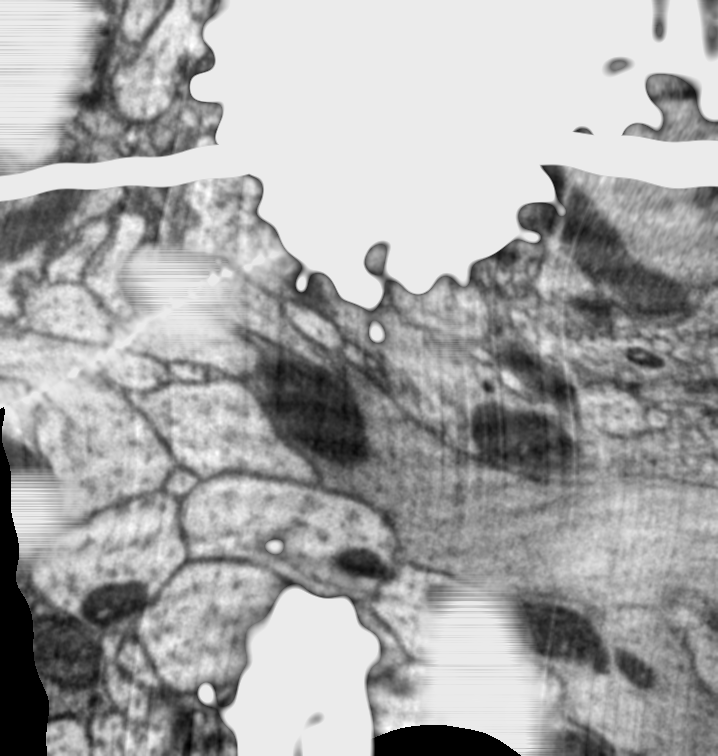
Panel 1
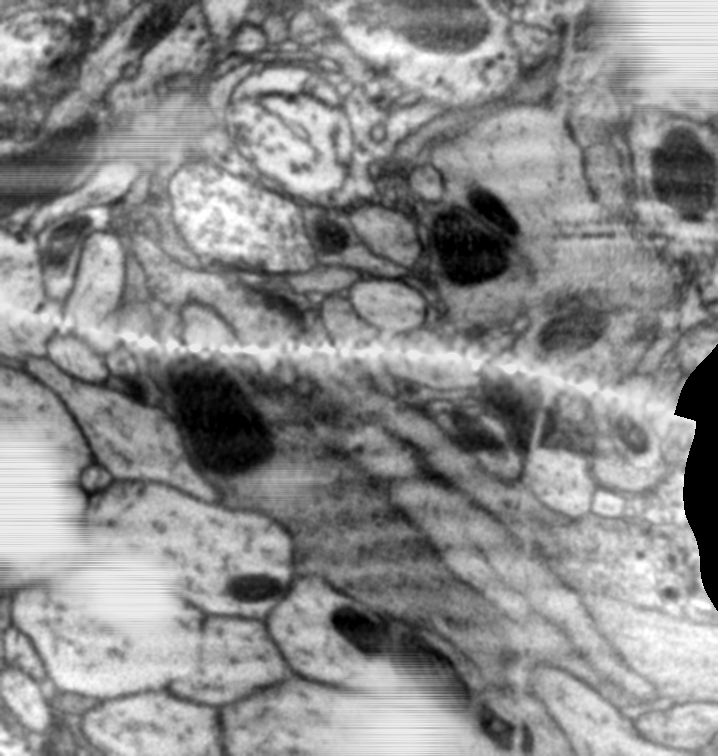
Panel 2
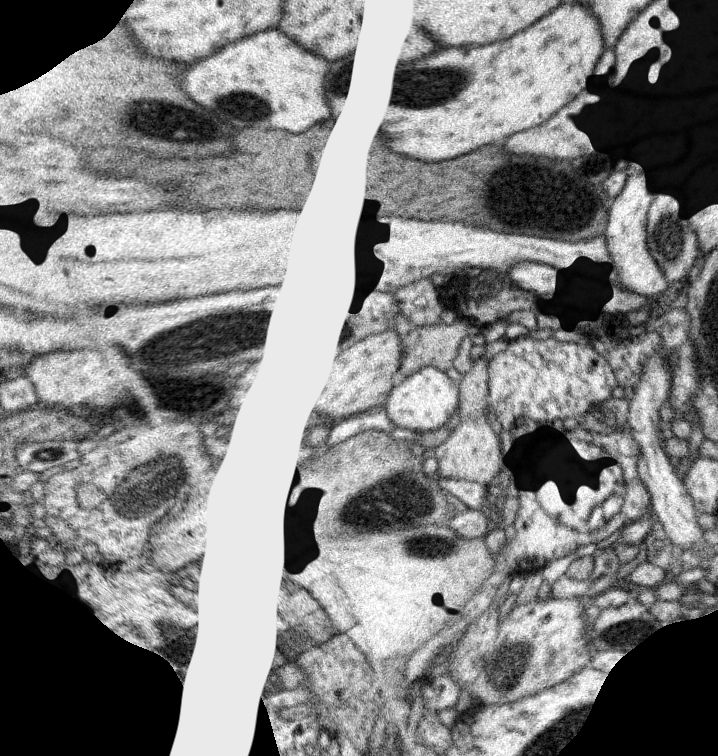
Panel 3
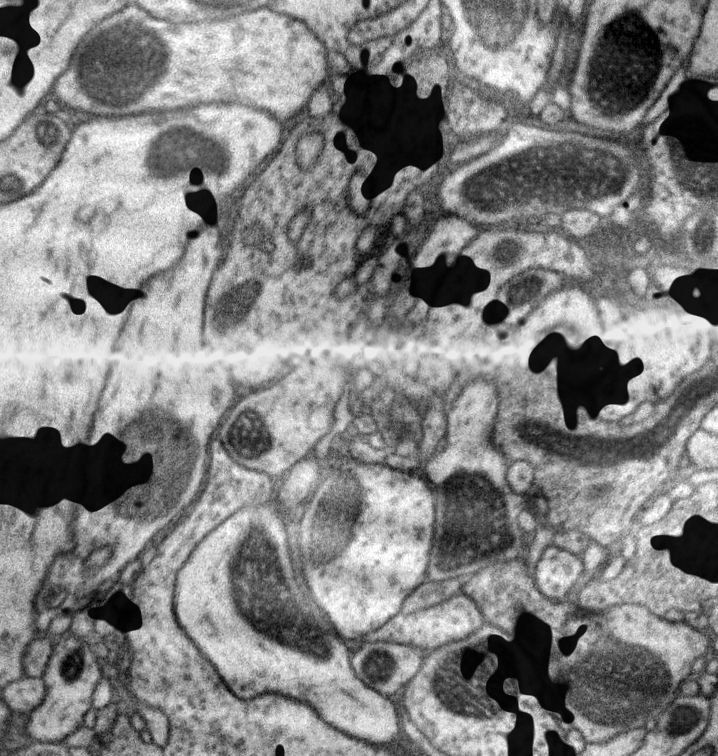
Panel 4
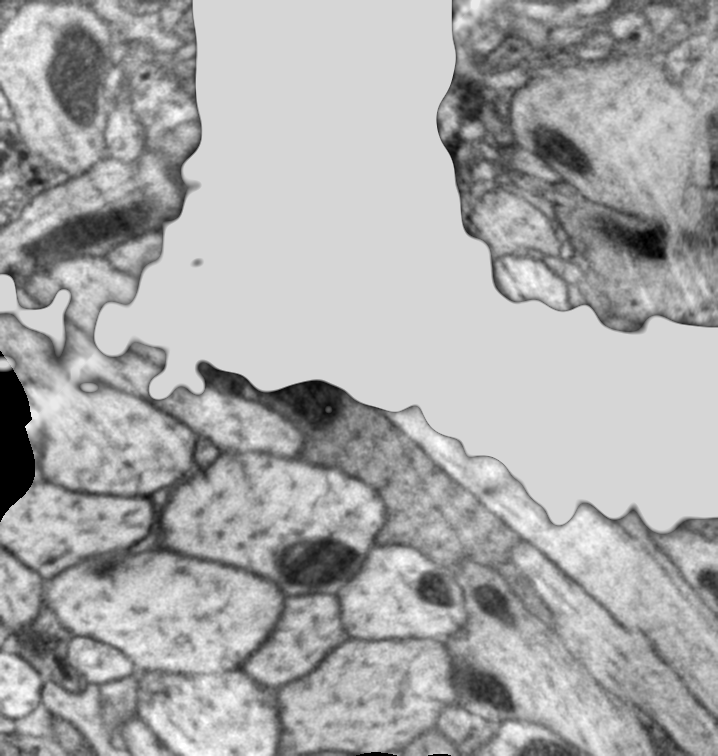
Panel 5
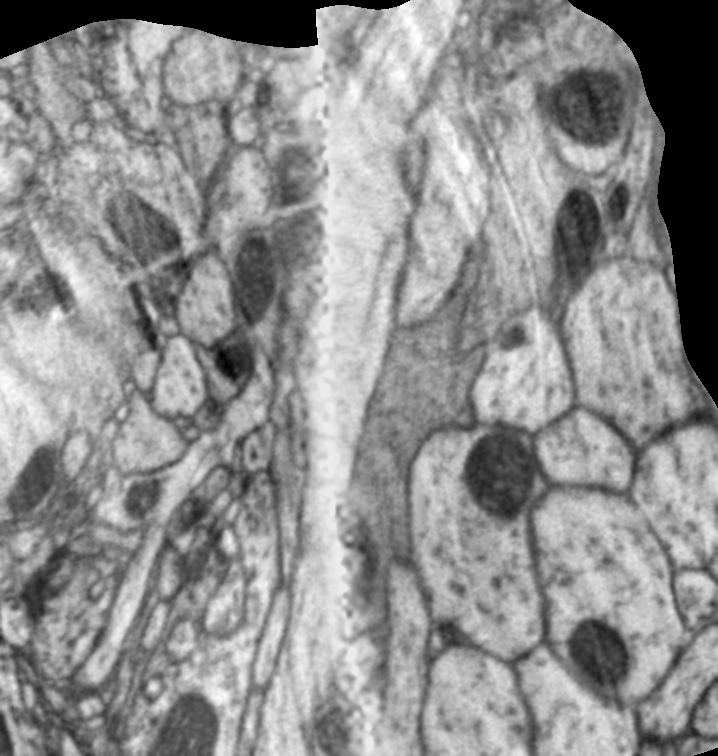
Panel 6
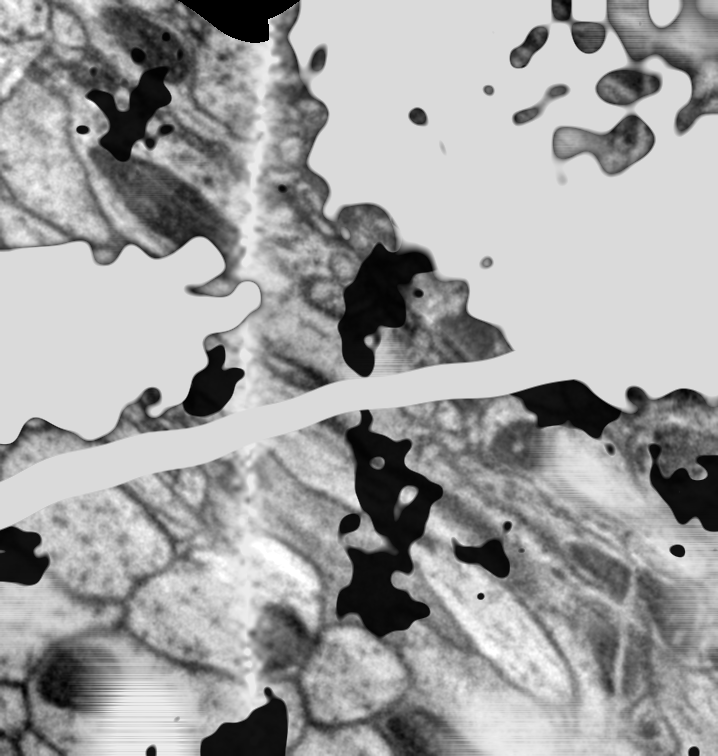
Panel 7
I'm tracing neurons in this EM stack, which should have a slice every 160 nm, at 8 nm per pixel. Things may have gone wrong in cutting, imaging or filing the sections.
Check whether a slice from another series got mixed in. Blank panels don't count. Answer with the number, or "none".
4

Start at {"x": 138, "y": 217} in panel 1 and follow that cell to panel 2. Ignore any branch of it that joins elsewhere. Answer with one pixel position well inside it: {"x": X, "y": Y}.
{"x": 61, "y": 243}

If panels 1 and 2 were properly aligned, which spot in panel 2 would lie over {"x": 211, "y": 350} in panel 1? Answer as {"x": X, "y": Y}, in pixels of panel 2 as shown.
{"x": 155, "y": 362}

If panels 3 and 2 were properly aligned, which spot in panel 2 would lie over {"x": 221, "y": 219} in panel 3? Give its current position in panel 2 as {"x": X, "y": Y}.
{"x": 424, "y": 536}

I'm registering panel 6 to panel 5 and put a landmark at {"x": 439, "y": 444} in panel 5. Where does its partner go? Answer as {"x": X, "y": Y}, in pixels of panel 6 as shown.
{"x": 354, "y": 383}

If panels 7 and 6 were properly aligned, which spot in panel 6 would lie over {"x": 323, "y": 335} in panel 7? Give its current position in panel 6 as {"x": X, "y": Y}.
{"x": 257, "y": 568}

